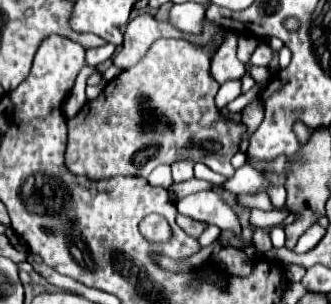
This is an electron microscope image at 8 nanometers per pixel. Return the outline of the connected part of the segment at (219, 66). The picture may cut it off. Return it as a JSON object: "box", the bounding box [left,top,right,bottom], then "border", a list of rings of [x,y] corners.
{"box":[210,32,245,84],"border":[[[228,32],[226,42],[218,48],[218,52],[212,58],[210,76],[218,84],[224,84],[226,80],[242,78],[245,74],[245,65],[236,58],[236,44],[238,44],[238,34]]]}

